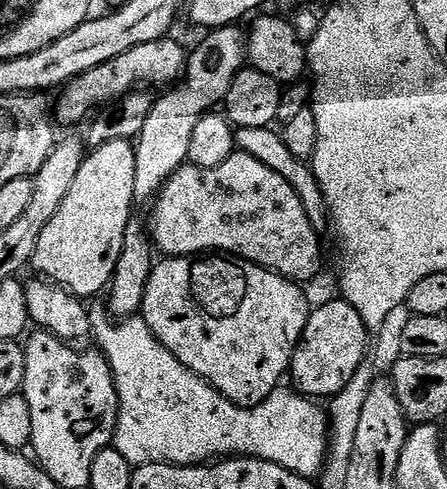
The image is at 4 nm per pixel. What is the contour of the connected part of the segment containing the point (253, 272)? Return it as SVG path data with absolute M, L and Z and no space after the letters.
M204 255L199 259L169 257L161 260L161 262L161 265L160 262L153 264L152 274L146 283L142 316L146 319L152 334L162 343L162 347L166 347L166 351L170 351L170 355L174 355L174 359L178 359L178 363L182 363L190 371L194 371L194 375L198 375L203 381L213 385L221 395L233 401L234 404L241 405L243 409L249 409L258 403L262 403L275 389L281 388L283 381L280 380L283 377L285 380L286 374L289 372L292 356L296 353L296 344L300 342L300 336L303 335L308 322L310 304L308 305L307 295L300 290L303 288L297 282L286 279L277 273L271 273L268 269L262 268L261 265L233 259L227 255Z

